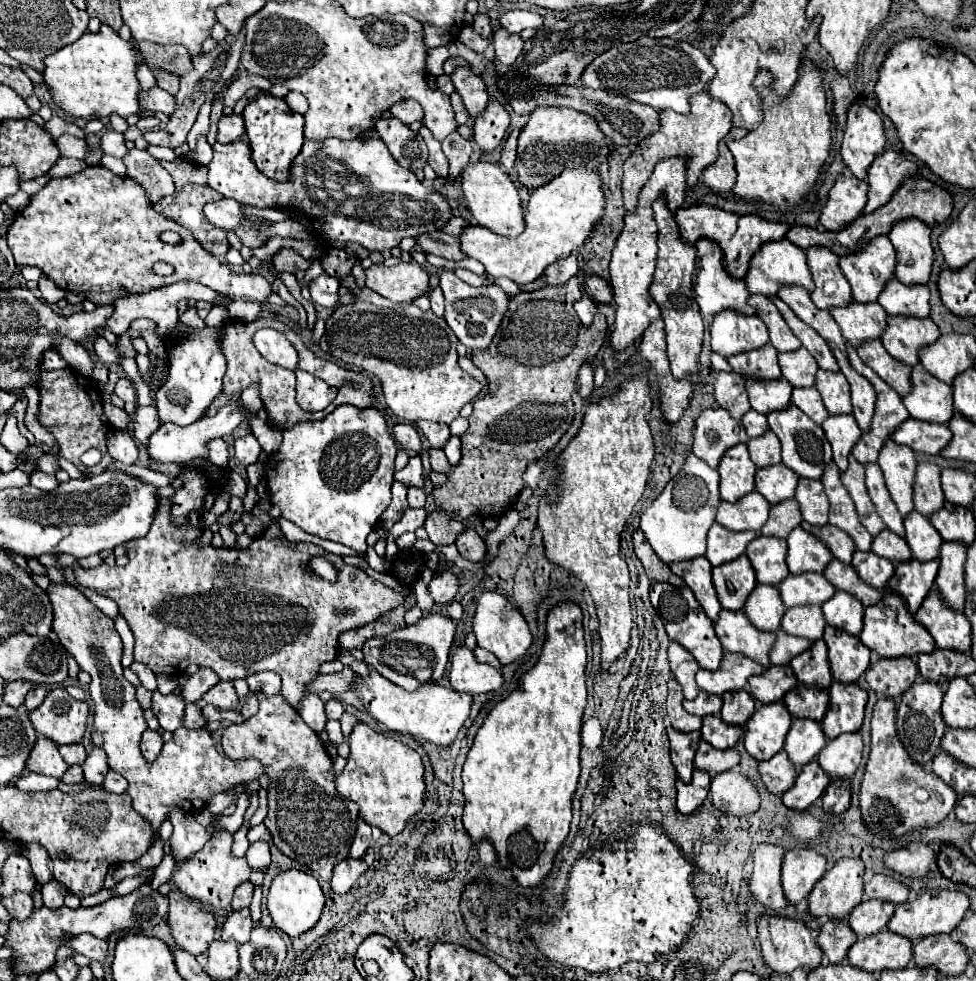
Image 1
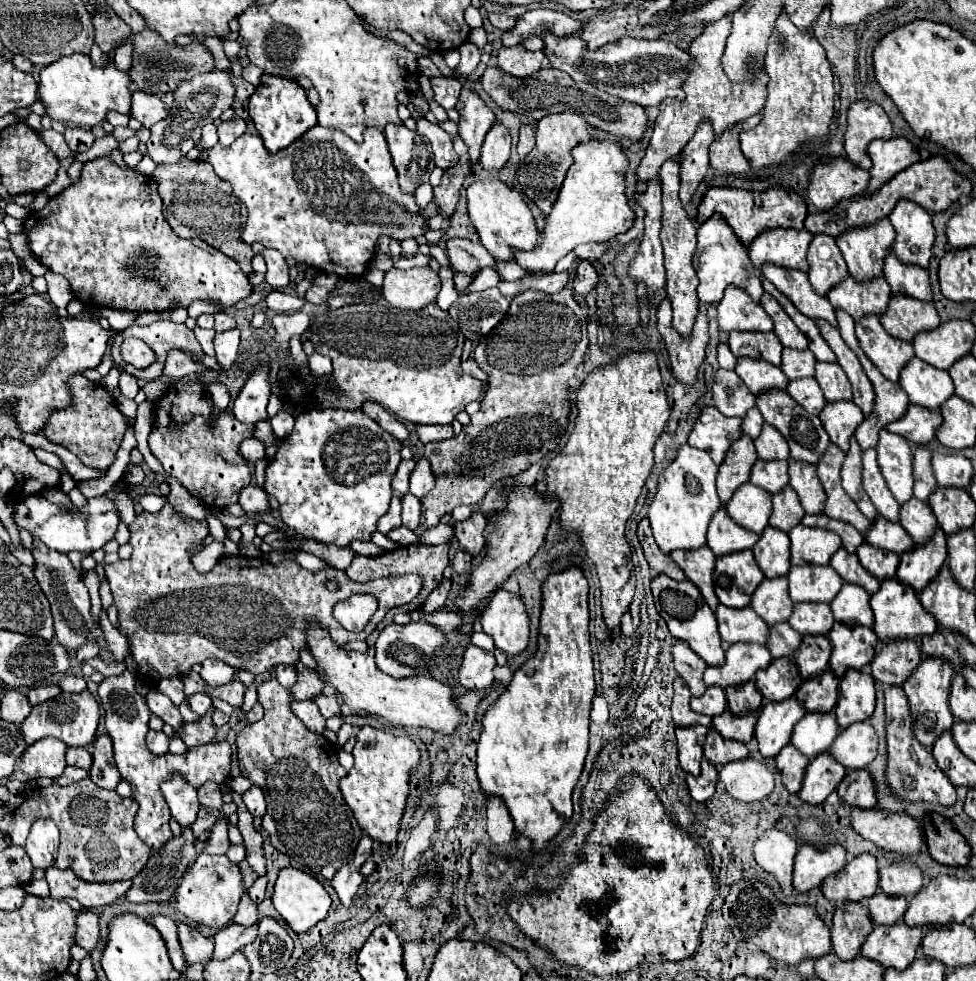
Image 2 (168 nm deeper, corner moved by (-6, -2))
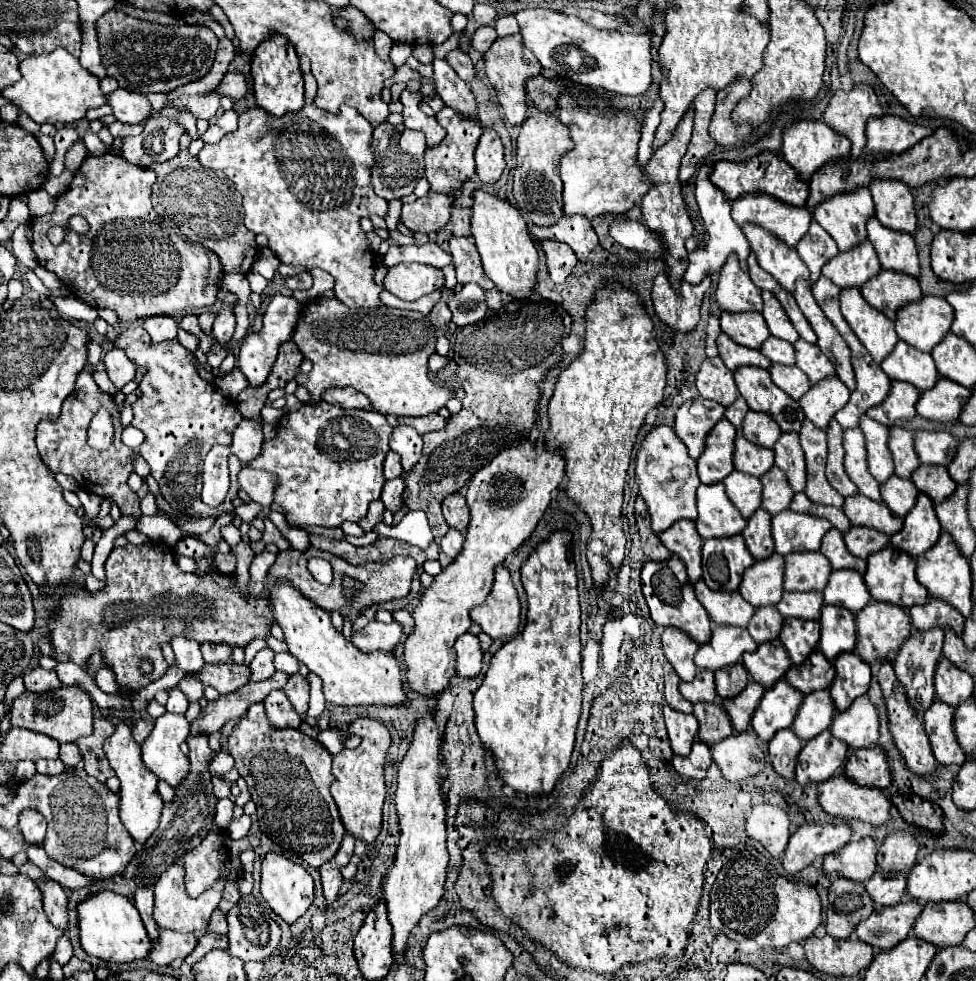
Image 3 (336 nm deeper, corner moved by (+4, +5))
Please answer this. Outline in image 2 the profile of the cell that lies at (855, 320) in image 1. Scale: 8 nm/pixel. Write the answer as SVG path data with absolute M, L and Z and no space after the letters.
M847 278L843 284L837 284L827 298L833 308L847 312L857 322L869 314L883 316L891 300L891 290L883 278L879 278L875 284L855 284L851 278Z

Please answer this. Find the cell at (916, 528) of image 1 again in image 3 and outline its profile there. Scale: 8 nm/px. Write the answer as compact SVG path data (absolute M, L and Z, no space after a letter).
M891 475L881 485L881 499L887 503L887 507L893 513L897 513L901 517L905 517L913 509L915 501L917 501L917 495L919 495L919 491L913 485L913 481L911 479L901 479L897 475Z

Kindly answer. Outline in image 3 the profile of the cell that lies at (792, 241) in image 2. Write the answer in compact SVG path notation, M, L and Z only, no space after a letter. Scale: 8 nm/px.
M755 193L733 199L733 219L739 227L745 223L757 223L781 237L789 247L795 247L807 233L813 217L807 207L785 205L767 193Z

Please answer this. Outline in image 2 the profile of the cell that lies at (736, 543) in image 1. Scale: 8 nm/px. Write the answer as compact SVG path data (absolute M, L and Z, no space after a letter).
M719 508L719 512L713 516L707 532L707 546L713 550L715 556L727 556L733 552L749 550L759 540L759 534L749 532L741 526L737 526L727 514L725 508Z

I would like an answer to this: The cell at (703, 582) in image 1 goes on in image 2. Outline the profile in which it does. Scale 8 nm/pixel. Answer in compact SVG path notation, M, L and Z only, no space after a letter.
M703 546L699 548L699 552L673 552L671 558L685 572L687 580L691 580L699 588L705 602L715 612L719 600L713 590L713 566L715 566L713 552L707 546Z

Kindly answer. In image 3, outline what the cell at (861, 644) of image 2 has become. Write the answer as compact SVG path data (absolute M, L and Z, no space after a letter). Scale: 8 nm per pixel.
M823 605L821 607L821 639L819 649L833 661L839 653L853 651L857 641L855 615L841 605Z

